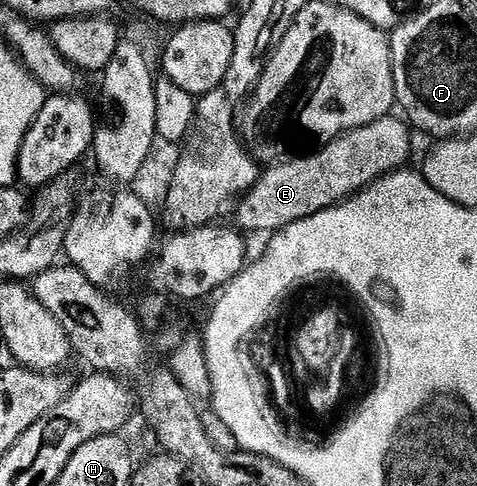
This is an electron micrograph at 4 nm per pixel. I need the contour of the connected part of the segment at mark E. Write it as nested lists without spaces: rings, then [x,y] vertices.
[[[393,114],[384,116],[367,126],[345,132],[308,154],[268,165],[255,186],[236,205],[236,227],[246,233],[278,232],[297,220],[334,208],[383,176],[402,171],[413,152],[414,133],[404,119],[395,117]]]

